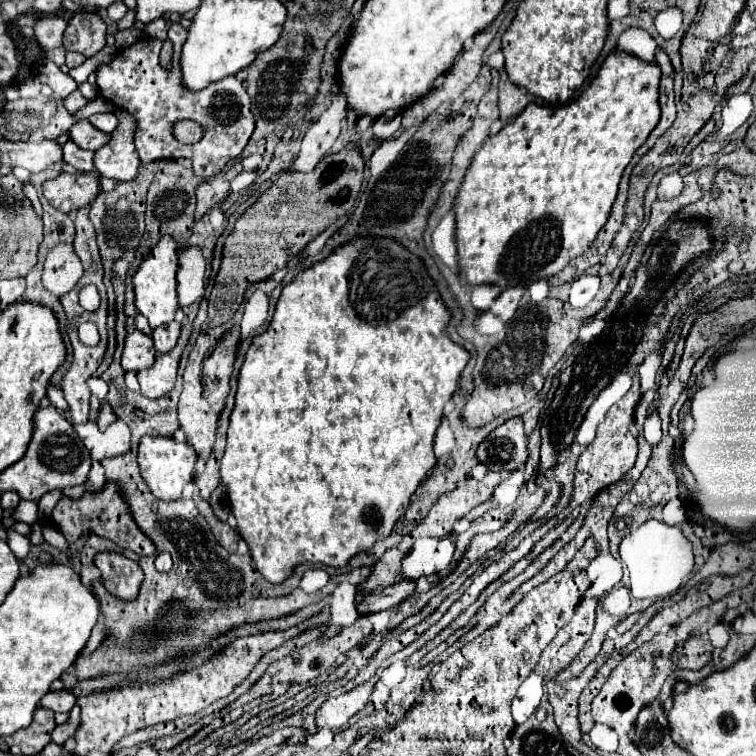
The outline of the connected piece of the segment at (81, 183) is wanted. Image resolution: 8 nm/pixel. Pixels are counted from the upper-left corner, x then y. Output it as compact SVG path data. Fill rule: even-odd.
M64 171L54 179L42 183L42 193L48 203L64 213L78 211L90 205L98 195L98 173L78 173L78 171Z

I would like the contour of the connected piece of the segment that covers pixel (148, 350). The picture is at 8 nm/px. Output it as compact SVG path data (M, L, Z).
M132 331L126 335L124 341L124 351L122 351L122 369L124 371L142 371L152 367L156 359L156 351L154 351L154 343L150 339L150 335L144 335L142 331Z

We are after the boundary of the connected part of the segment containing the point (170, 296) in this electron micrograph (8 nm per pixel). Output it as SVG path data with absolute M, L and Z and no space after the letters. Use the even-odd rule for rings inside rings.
M160 239L146 259L140 263L136 273L132 275L134 285L134 305L136 309L148 319L150 327L156 329L158 325L170 323L178 311L176 299L176 271L178 271L178 245L174 239Z

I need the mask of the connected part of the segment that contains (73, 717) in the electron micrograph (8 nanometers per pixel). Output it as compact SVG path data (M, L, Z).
M74 705L68 713L68 721L64 725L56 725L52 731L52 741L62 745L66 739L70 739L74 735L74 731L78 729L78 719L80 719L80 707Z

